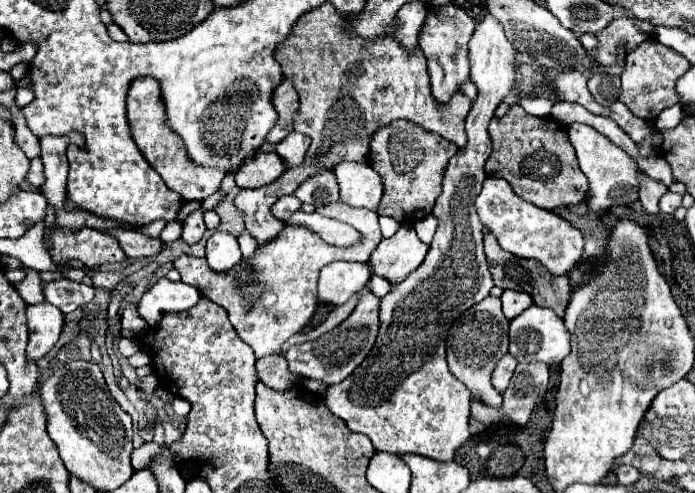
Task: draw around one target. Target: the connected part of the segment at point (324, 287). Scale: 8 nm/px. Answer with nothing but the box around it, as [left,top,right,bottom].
[318,262,370,306]

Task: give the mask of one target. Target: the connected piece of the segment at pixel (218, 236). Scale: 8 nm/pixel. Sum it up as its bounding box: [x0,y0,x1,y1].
[206,231,242,271]

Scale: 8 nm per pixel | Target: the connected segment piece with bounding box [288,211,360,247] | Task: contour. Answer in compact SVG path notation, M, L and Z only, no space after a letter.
M296 211L296 215L292 215L292 219L288 219L288 225L306 225L314 233L318 233L326 243L334 243L338 247L352 245L360 237L346 223L336 221L336 219L330 219L330 217L322 217L318 213L302 213L302 211Z

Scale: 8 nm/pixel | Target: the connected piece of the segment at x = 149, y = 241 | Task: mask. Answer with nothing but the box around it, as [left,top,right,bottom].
[106,229,162,259]

